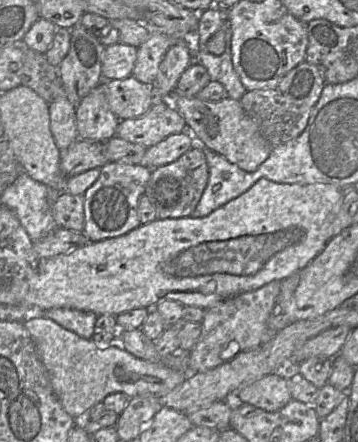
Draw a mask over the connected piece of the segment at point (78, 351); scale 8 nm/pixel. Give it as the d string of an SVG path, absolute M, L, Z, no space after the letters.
M37 316L23 324L35 343L54 393L64 410L75 420L83 419L93 405L110 394L124 393L129 398L145 394L160 397L180 385L188 375L139 359L119 343L99 346L93 339L84 339L49 318Z

